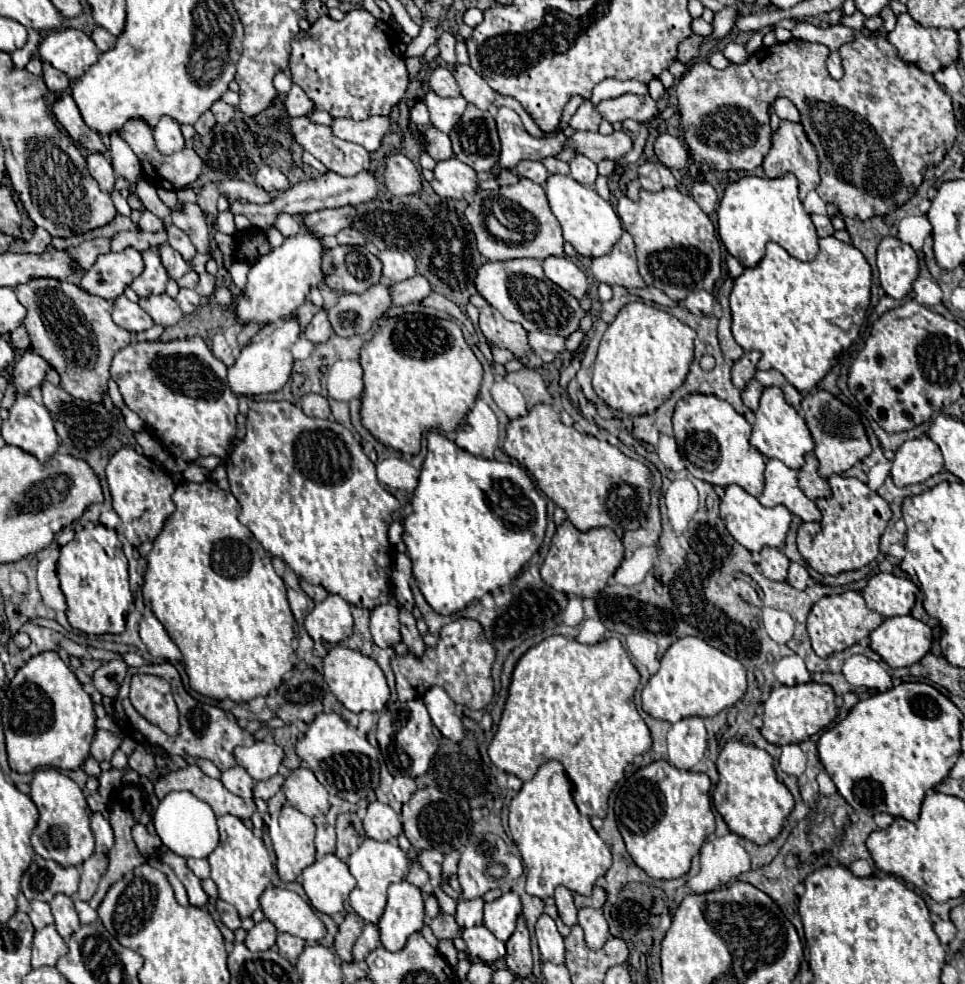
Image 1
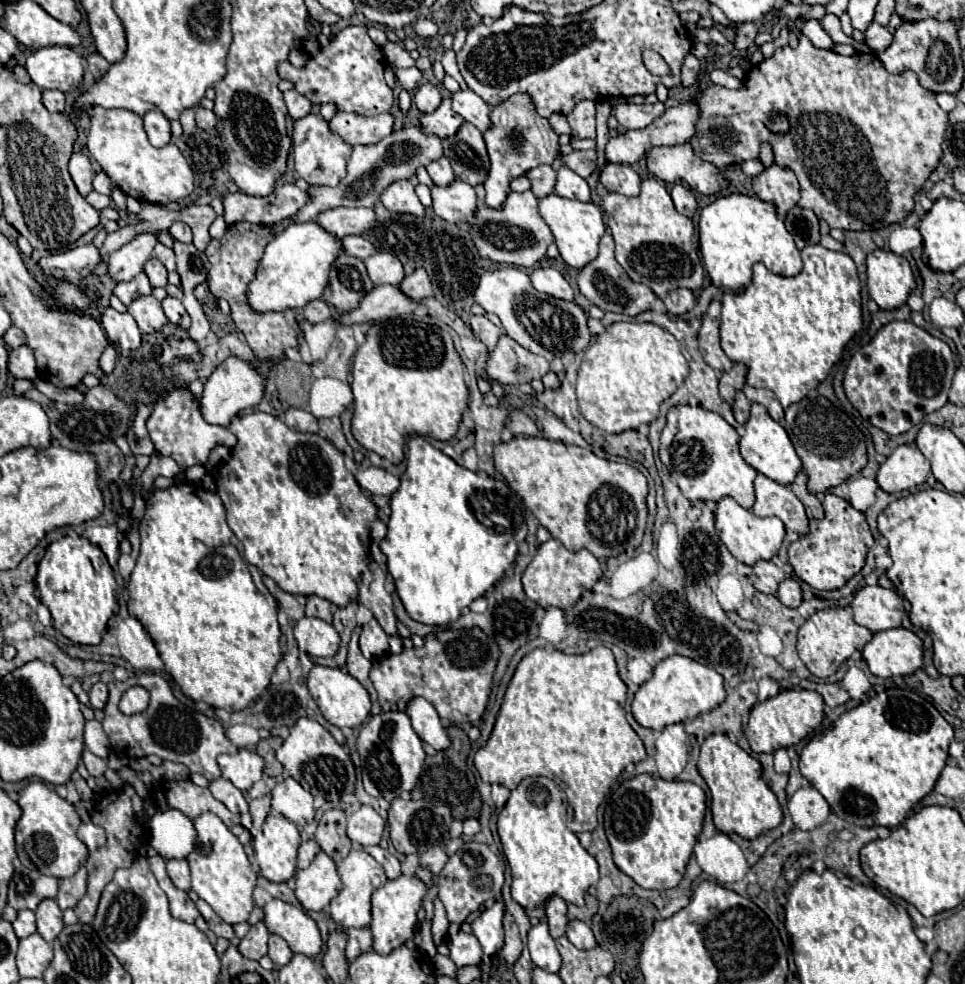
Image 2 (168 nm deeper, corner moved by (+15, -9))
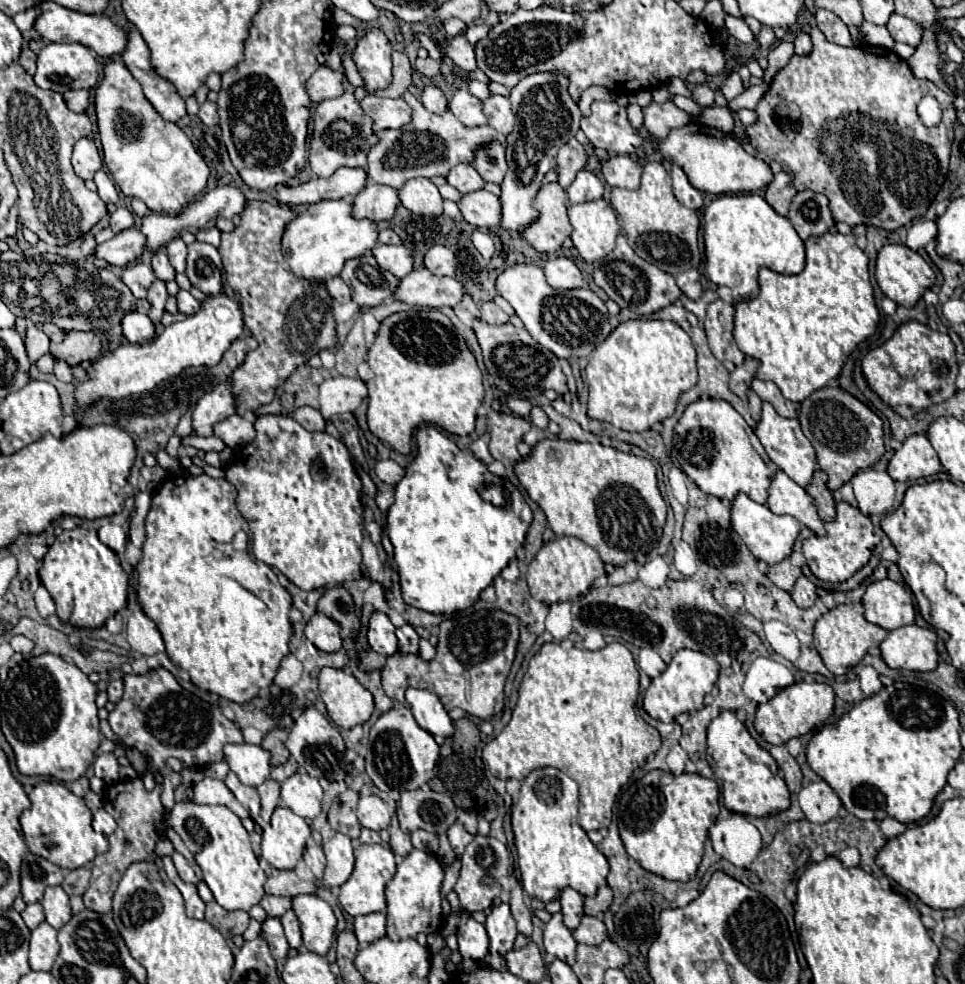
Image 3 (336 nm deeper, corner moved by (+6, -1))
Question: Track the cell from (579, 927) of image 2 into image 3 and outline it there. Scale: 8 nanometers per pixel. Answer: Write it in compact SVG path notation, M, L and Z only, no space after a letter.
M583 917L581 925L573 931L573 937L577 943L585 945L601 945L607 939L605 923L599 917Z

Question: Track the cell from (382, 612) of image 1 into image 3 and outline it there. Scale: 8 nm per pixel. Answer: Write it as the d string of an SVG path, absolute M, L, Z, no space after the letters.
M375 611L369 621L367 639L373 651L379 655L393 655L397 653L397 637L395 637L395 625L389 621L389 617L381 611Z

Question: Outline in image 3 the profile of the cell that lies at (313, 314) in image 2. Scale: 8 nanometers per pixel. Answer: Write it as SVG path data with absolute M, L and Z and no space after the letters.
M333 277L325 283L329 295L333 295L333 301L335 303L343 303L343 301L349 301L351 299L351 289L349 285L341 279L341 277Z

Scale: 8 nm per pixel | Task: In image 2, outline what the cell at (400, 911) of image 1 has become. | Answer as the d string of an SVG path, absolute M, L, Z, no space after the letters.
M402 875L394 881L386 881L386 885L378 887L372 893L372 923L370 923L370 929L372 929L372 937L374 937L372 949L378 955L388 955L396 947L400 947L408 939L412 939L414 929L418 925L416 913L420 909L420 903L422 903L422 897L424 897L426 891L428 891L426 885L416 875Z

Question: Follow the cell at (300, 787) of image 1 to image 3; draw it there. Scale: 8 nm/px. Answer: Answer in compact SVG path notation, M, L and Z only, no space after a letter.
M297 771L281 783L281 799L295 815L313 819L321 813L323 789L317 779L309 777L305 771Z

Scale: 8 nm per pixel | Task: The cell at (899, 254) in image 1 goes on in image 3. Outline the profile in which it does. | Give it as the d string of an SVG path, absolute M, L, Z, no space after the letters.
M885 245L879 251L879 257L877 257L875 279L881 287L881 291L889 299L893 299L897 305L913 307L923 297L923 293L935 283L935 273L933 273L931 265L919 253L911 251L909 247L905 247L905 245Z

